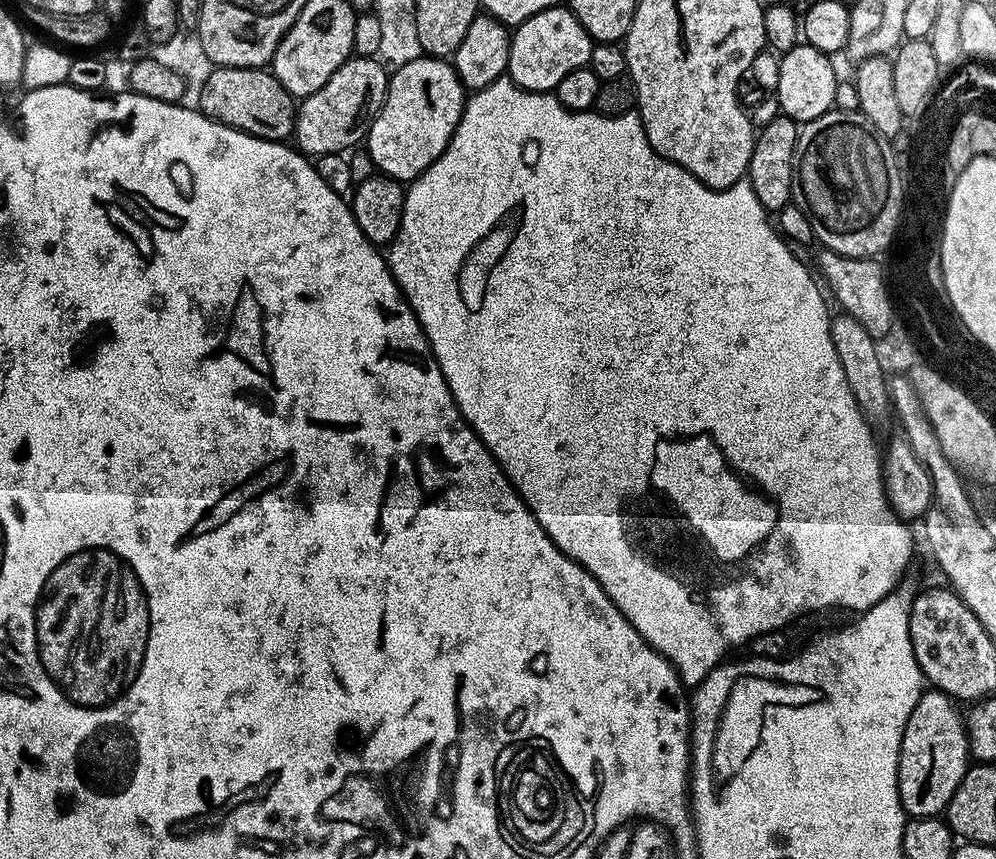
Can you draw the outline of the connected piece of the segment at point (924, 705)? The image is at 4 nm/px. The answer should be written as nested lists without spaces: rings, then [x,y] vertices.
[[[944,692],[920,693],[902,734],[898,762],[898,794],[905,813],[912,818],[939,817],[954,797],[970,767],[970,737],[957,701]]]

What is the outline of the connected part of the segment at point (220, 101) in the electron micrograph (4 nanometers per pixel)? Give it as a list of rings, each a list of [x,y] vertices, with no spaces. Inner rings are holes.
[[[267,67],[211,69],[200,88],[199,111],[227,128],[263,140],[287,141],[296,131],[297,101],[284,89],[282,82]]]

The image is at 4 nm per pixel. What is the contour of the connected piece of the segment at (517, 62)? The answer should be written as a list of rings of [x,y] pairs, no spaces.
[[[547,8],[515,25],[506,75],[527,92],[552,92],[570,70],[587,65],[593,43],[591,34],[578,22],[571,8]]]

